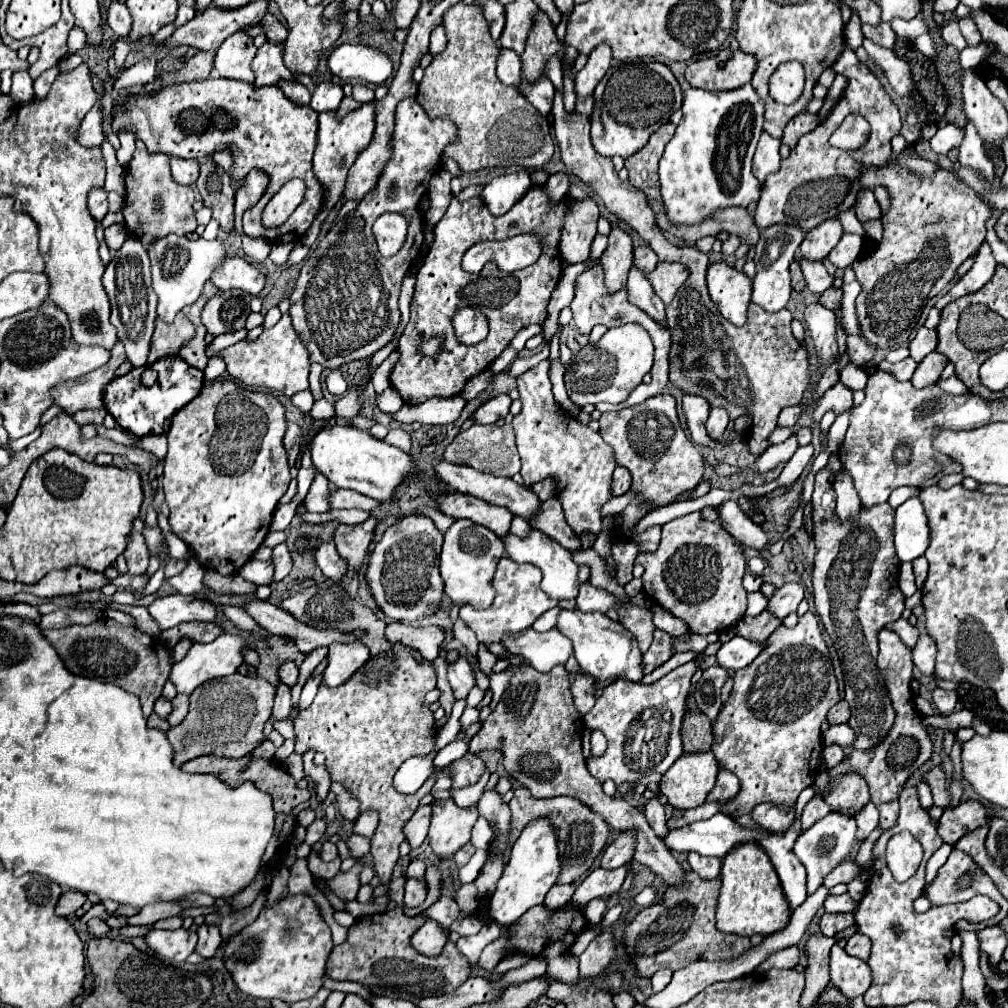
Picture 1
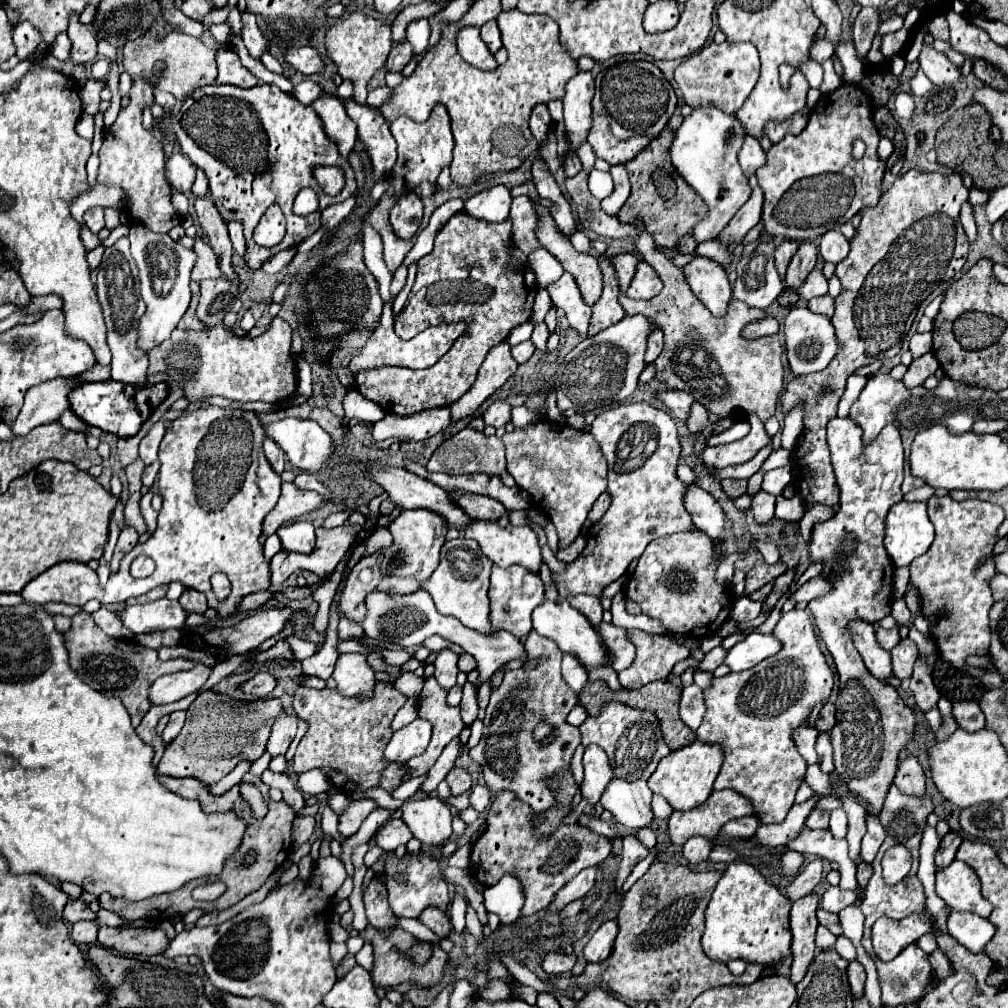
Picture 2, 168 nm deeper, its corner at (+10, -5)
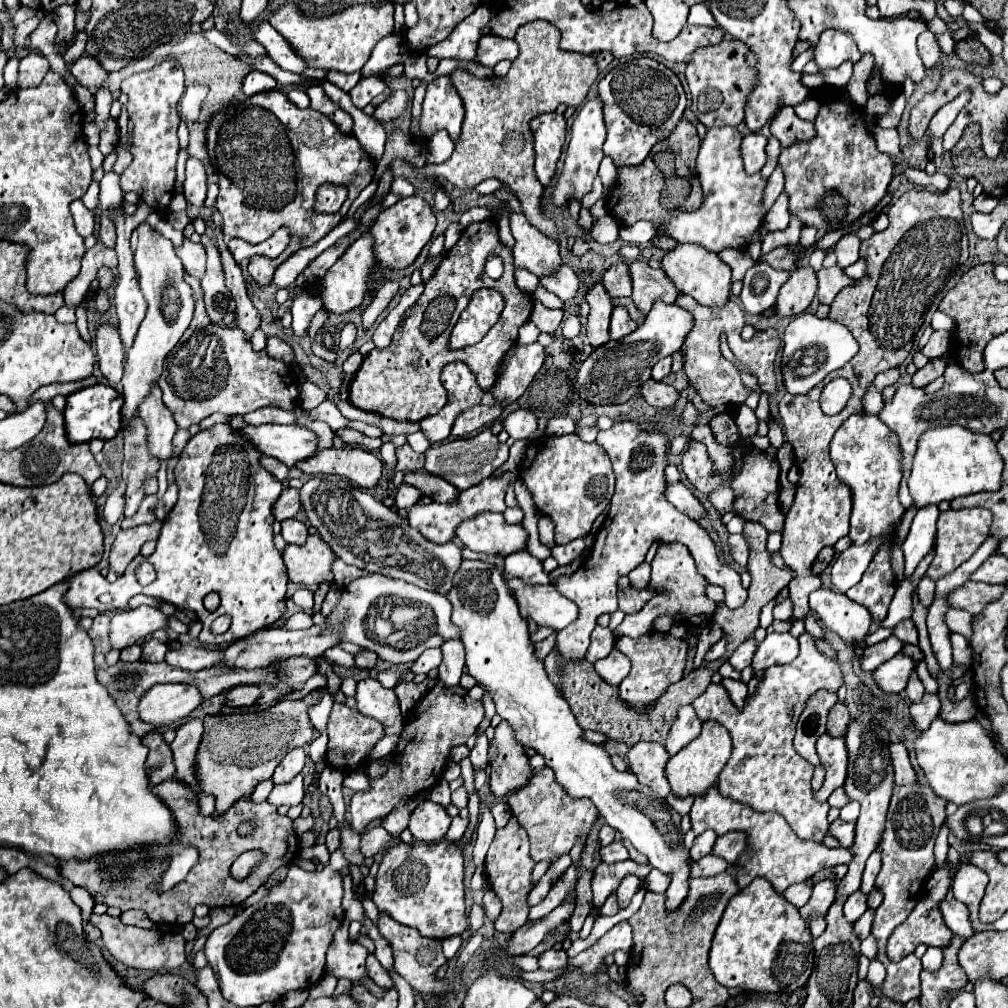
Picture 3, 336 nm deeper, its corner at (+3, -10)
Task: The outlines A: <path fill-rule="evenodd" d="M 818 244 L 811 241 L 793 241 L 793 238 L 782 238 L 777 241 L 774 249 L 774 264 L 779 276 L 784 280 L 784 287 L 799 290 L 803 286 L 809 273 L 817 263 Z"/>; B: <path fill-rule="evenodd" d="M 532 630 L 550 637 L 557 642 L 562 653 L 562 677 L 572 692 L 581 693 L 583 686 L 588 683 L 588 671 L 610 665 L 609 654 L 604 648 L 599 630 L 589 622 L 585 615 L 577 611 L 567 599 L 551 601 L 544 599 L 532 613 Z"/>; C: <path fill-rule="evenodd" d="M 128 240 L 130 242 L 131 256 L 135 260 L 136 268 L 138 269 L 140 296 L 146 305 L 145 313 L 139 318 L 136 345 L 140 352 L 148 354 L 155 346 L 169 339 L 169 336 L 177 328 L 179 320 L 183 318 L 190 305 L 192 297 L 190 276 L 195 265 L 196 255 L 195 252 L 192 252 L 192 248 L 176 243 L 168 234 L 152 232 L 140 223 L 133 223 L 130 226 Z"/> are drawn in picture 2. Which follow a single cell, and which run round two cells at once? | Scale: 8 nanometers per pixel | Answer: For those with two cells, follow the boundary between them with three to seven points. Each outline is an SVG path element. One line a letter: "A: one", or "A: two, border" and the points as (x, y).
A: two, border (800, 242), (794, 255), (788, 262), (783, 278)
B: two, border (564, 654), (566, 652), (573, 653), (588, 670)
C: one

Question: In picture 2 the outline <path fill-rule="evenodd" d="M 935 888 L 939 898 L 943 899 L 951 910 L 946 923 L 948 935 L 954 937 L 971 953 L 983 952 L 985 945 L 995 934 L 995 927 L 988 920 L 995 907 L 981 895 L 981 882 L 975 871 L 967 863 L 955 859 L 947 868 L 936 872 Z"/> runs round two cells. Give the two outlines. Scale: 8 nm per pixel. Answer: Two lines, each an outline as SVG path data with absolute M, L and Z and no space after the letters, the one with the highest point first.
M957 859L936 872L936 893L949 910L971 912L984 918L993 914L995 907L981 895L981 882L975 871Z
M951 910L947 919L948 935L954 937L959 944L971 953L981 953L985 945L995 934L995 927L988 918L971 912Z

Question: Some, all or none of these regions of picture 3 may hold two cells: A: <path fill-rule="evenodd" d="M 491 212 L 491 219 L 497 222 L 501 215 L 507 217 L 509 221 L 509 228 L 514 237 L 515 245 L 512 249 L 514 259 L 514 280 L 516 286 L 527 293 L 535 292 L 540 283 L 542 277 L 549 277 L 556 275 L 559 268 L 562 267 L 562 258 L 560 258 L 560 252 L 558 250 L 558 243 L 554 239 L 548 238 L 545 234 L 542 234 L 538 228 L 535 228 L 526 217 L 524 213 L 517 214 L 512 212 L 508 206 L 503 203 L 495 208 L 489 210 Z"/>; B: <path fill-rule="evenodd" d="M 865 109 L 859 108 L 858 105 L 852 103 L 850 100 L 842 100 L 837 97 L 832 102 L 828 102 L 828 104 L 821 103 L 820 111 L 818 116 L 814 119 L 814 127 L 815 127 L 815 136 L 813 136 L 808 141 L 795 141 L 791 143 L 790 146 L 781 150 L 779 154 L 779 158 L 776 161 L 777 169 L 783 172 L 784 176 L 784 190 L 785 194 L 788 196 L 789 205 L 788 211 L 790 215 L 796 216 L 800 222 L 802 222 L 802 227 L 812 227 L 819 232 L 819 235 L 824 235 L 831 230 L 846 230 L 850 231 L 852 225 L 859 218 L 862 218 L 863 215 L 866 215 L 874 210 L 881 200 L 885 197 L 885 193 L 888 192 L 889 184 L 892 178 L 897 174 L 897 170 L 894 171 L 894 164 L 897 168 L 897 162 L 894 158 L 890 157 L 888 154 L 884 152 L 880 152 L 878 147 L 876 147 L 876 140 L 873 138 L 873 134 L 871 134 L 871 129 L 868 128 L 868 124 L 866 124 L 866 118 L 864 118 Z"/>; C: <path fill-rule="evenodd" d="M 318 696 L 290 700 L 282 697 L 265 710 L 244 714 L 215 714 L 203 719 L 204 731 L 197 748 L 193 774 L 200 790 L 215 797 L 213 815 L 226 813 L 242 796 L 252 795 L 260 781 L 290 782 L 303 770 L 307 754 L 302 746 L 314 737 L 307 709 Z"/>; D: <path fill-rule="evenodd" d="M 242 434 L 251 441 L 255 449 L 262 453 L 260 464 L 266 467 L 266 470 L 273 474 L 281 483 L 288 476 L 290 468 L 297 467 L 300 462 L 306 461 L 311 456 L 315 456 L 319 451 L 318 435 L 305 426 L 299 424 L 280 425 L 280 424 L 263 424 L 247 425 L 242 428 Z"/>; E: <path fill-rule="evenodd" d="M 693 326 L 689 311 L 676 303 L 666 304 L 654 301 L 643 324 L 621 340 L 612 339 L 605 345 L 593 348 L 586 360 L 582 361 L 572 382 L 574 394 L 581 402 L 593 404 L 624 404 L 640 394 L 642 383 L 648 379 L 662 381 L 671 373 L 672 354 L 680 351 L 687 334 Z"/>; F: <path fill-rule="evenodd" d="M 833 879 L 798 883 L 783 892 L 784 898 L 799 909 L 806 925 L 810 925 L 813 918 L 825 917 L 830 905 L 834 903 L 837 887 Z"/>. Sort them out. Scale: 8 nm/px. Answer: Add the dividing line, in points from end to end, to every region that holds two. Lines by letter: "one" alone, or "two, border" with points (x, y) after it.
A: two, border (514, 267), (523, 267), (531, 271), (539, 279)
B: one
C: two, border (301, 747), (297, 746), (290, 749), (283, 756), (273, 769), (271, 778)
D: two, border (262, 455), (276, 457), (288, 469)
E: two, border (671, 355), (665, 355), (651, 368), (651, 378)
F: two, border (813, 882), (809, 898), (799, 909)

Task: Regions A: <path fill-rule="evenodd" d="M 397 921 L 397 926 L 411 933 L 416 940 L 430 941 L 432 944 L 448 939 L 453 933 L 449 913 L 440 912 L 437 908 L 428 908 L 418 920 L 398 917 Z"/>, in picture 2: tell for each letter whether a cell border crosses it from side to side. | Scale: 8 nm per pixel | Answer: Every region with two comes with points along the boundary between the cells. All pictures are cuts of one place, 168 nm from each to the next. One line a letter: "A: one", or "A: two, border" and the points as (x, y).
A: two, border (418, 920), (435, 934), (445, 934), (448, 936)

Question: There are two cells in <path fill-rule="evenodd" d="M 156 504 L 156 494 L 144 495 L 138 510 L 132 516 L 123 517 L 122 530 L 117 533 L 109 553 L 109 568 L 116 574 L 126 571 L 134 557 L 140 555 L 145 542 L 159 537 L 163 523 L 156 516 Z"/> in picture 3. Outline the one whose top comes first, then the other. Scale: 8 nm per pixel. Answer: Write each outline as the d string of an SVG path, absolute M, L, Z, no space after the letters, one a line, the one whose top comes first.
M156 494L144 495L138 510L132 516L123 517L121 522L122 529L158 521L156 504L158 504L158 496Z
M154 521L120 530L109 553L109 568L118 575L124 573L134 557L140 555L142 545L159 537L162 525Z

